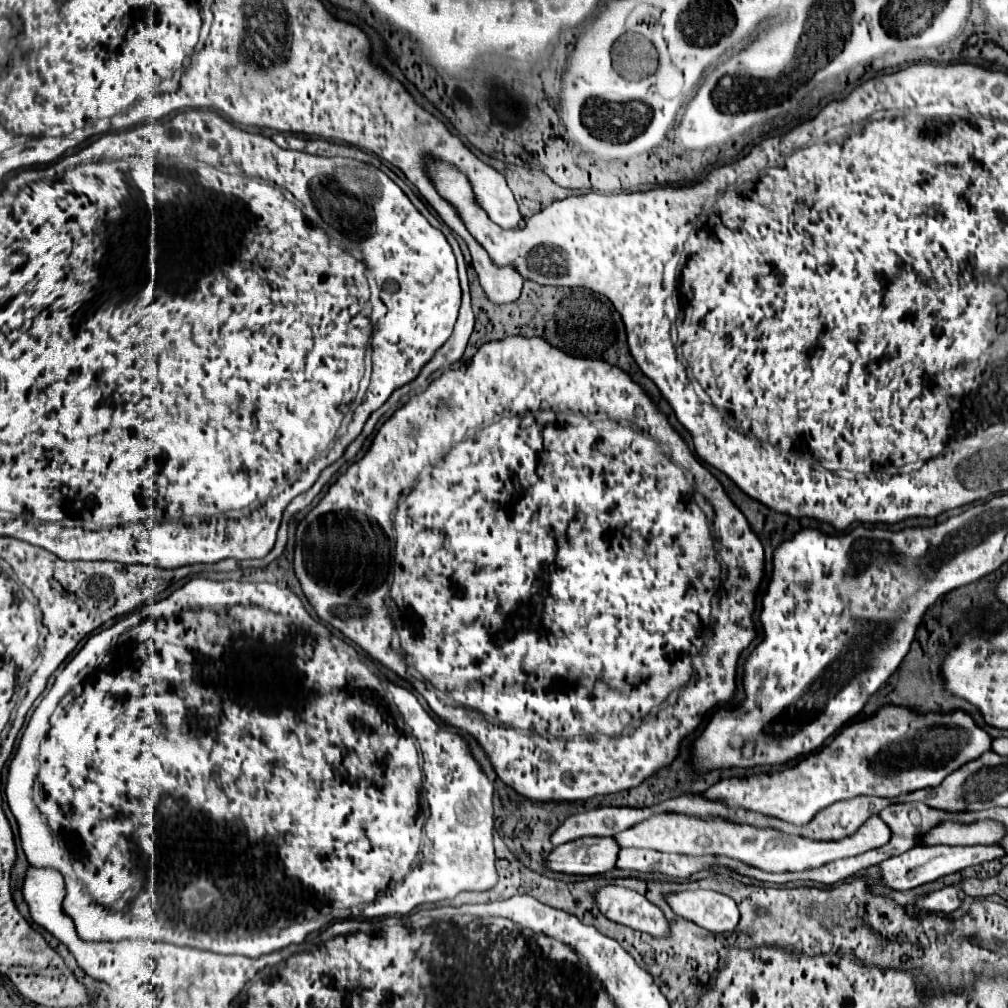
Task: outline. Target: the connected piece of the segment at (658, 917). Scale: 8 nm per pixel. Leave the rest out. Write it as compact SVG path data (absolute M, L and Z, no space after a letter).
M603 885L593 891L593 901L599 911L621 925L627 925L637 931L645 931L651 935L665 935L669 931L667 919L659 907L649 903L637 891L619 885Z

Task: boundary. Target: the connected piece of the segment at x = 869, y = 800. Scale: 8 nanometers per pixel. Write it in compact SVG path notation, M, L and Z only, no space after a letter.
M861 795L857 799L847 799L821 809L805 825L793 825L793 823L777 819L777 823L775 825L769 823L769 827L777 827L797 835L811 835L811 839L841 839L857 831L857 827L861 827L861 823L865 823L869 815L879 813L889 803L891 799L873 799L873 797Z

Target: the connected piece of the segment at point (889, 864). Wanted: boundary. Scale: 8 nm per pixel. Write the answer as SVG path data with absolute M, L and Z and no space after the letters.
M917 845L909 851L905 851L903 855L897 855L893 859L887 859L885 863L881 863L883 869L883 877L881 883L887 889L895 889L895 891L909 891L913 887L919 887L923 883L931 883L937 881L939 877L957 873L965 867L973 867L973 865L981 865L993 859L999 859L1005 855L1005 849L999 845L973 845L973 847L949 847L949 845L933 845L933 847L923 847Z

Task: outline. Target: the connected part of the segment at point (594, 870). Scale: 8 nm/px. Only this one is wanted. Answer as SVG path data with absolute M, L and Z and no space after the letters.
M577 839L551 851L545 867L569 875L601 875L617 863L621 847L615 839Z

